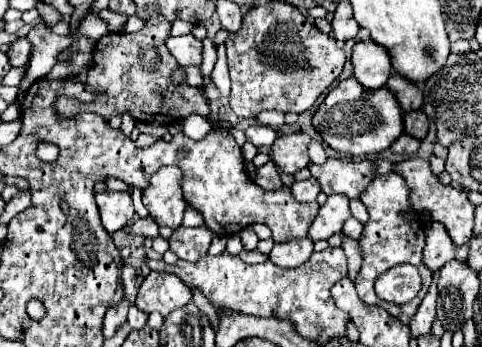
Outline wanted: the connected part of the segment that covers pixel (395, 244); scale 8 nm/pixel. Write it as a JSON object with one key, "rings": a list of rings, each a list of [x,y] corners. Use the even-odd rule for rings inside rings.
{"rings":[[[391,172],[391,174],[385,174],[385,176],[377,176],[367,188],[365,188],[365,194],[361,194],[361,202],[365,204],[367,212],[369,212],[369,222],[363,226],[363,234],[359,238],[359,244],[361,244],[361,256],[363,256],[363,266],[361,266],[361,272],[355,280],[355,288],[357,288],[357,294],[361,296],[363,302],[367,302],[369,306],[381,306],[385,308],[389,314],[393,314],[397,320],[401,320],[403,324],[409,324],[411,316],[417,312],[421,300],[425,298],[431,282],[433,282],[433,272],[429,268],[423,266],[423,260],[421,260],[421,250],[425,246],[425,232],[423,232],[423,224],[421,220],[409,220],[405,218],[407,212],[415,214],[413,206],[409,206],[409,186],[407,182]],[[397,264],[413,264],[417,266],[421,278],[423,278],[423,288],[419,290],[419,294],[403,304],[403,306],[397,306],[397,304],[391,304],[391,302],[385,302],[381,298],[377,298],[375,290],[373,290],[373,284],[375,280],[385,272],[389,270],[391,266],[397,266]]]}

